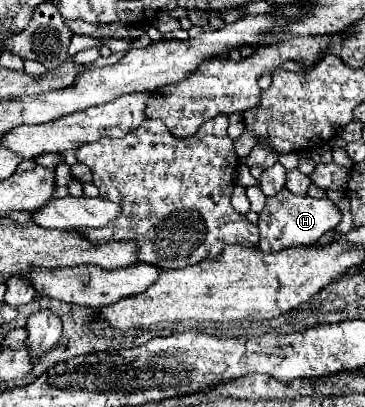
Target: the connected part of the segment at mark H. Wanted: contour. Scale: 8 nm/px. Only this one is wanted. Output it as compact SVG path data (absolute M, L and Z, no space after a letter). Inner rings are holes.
M281 190L277 196L265 200L265 208L259 212L259 248L263 252L279 252L283 248L293 246L307 246L317 242L325 232L333 230L341 220L339 210L327 198L309 198L309 196L295 196L289 190Z

